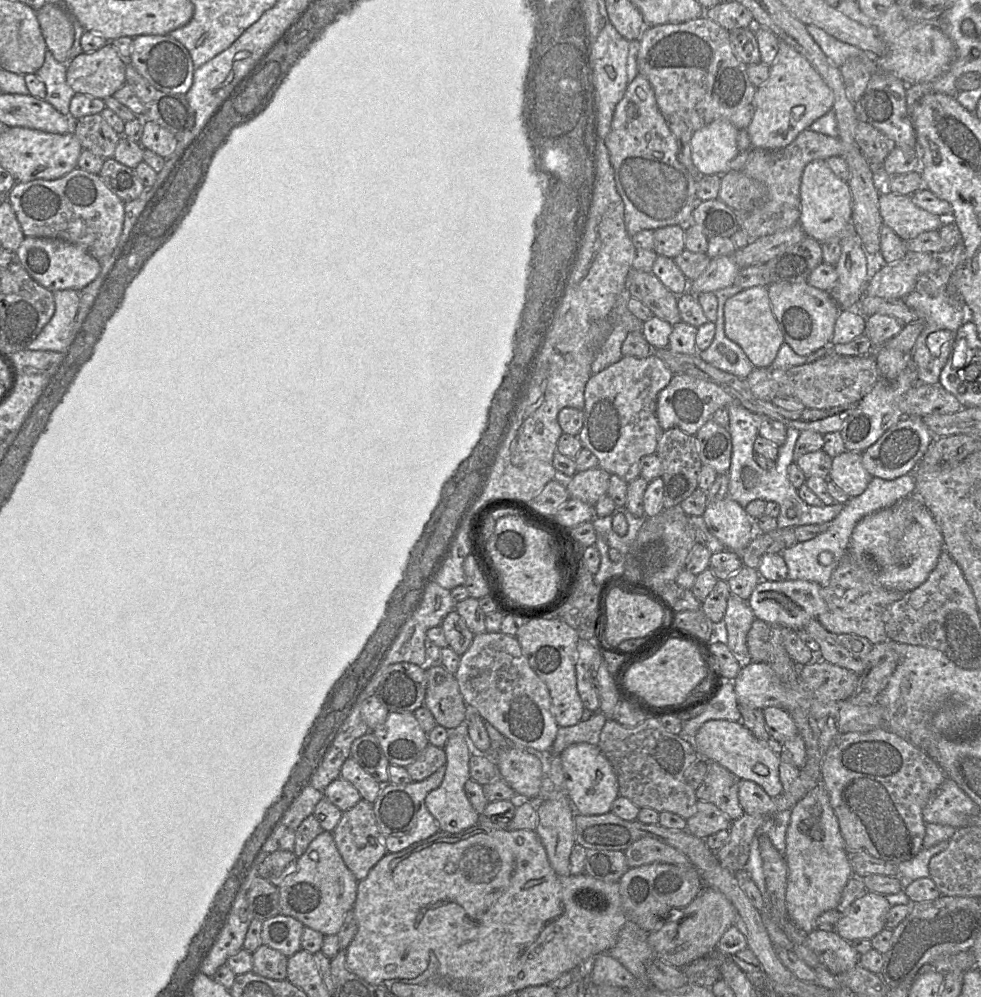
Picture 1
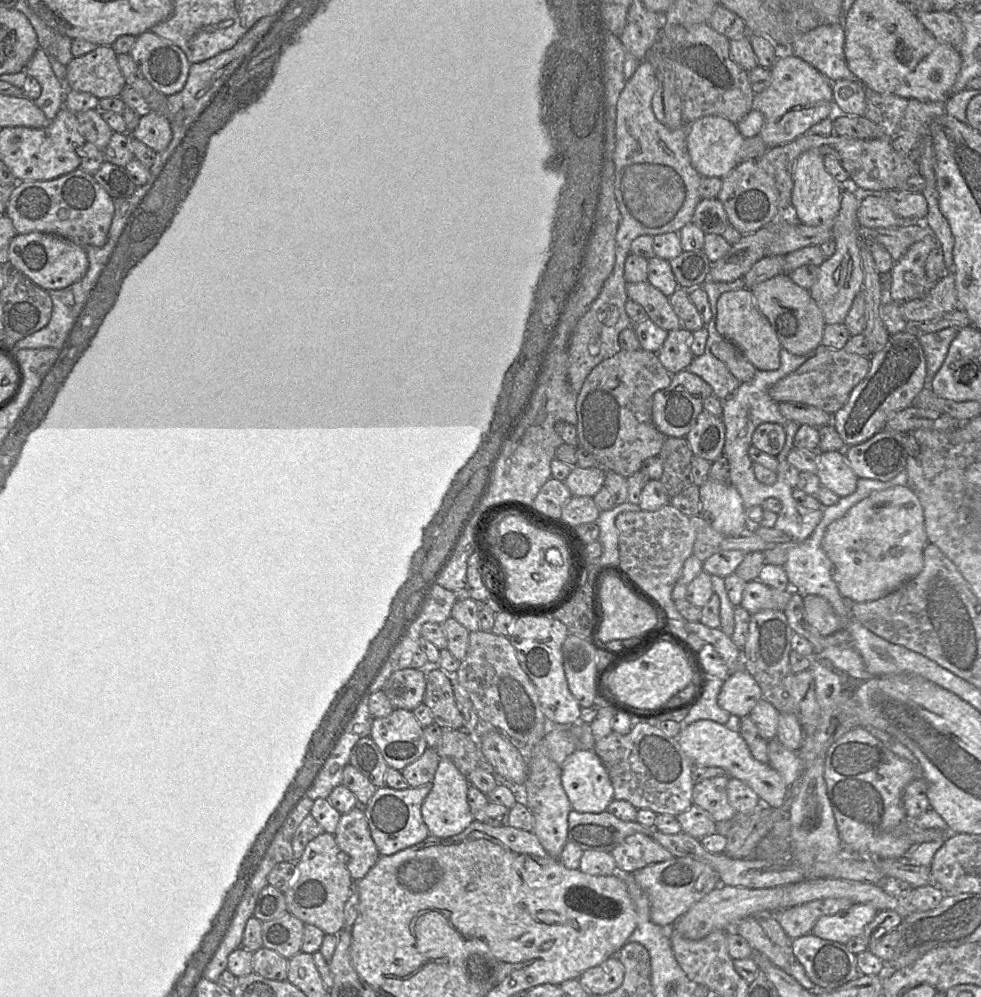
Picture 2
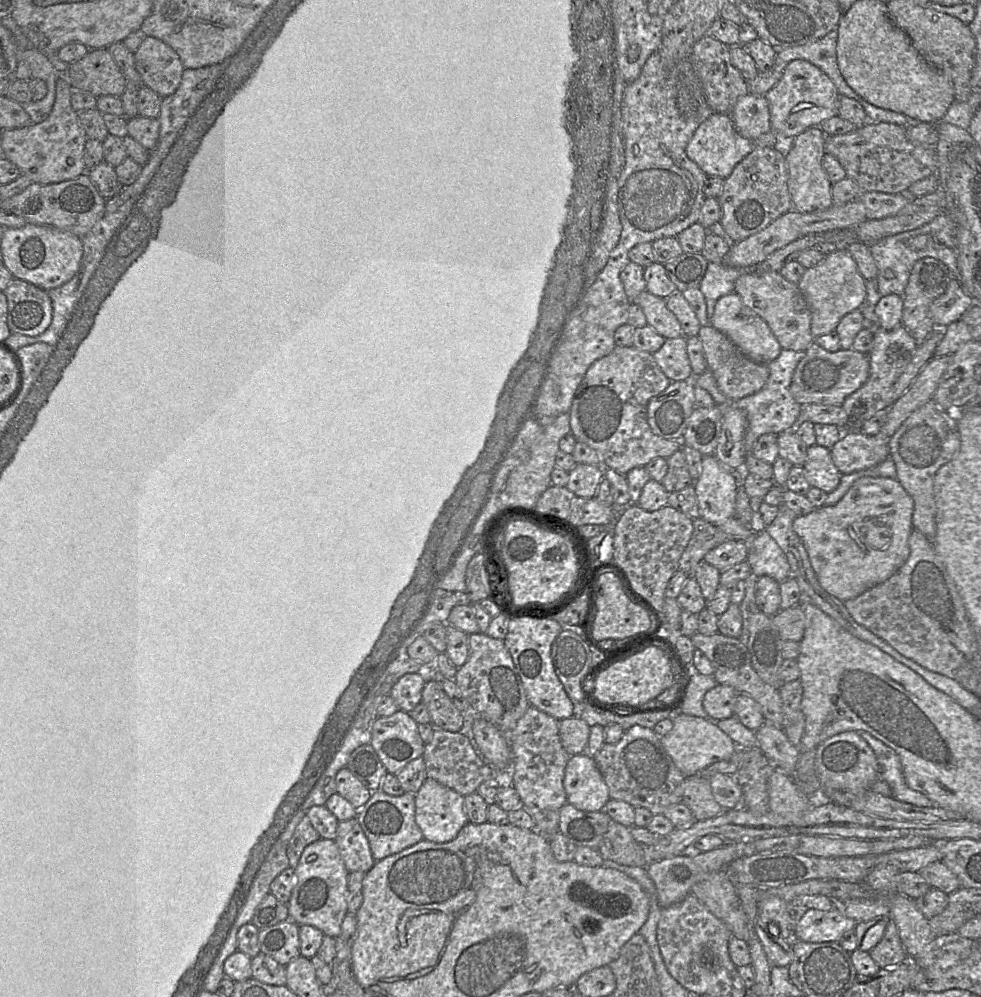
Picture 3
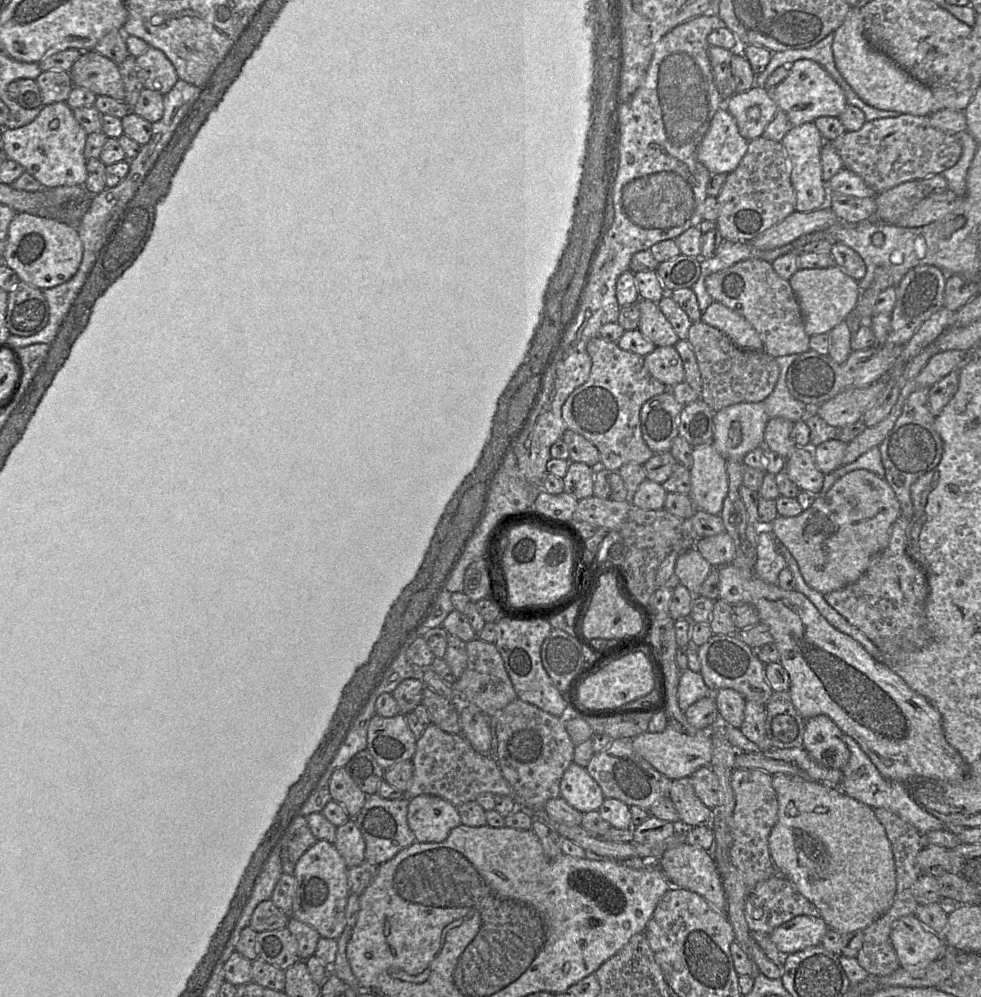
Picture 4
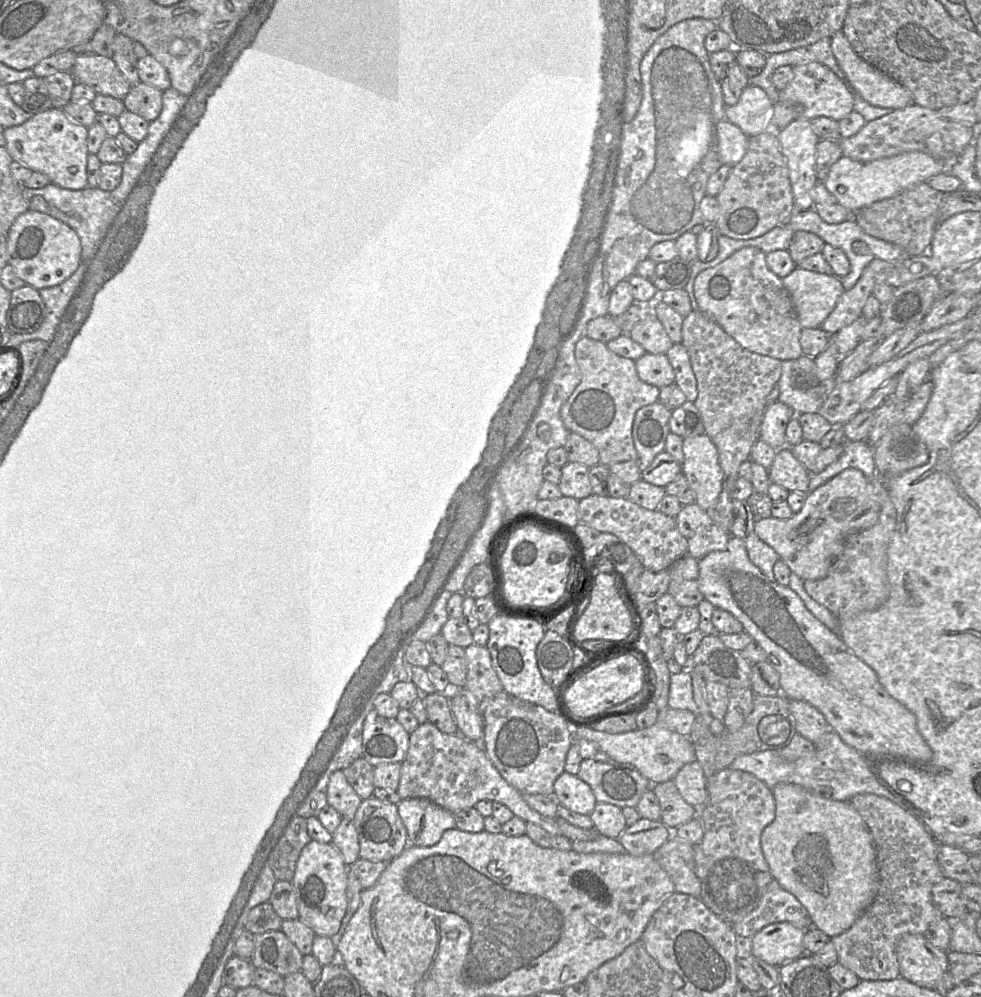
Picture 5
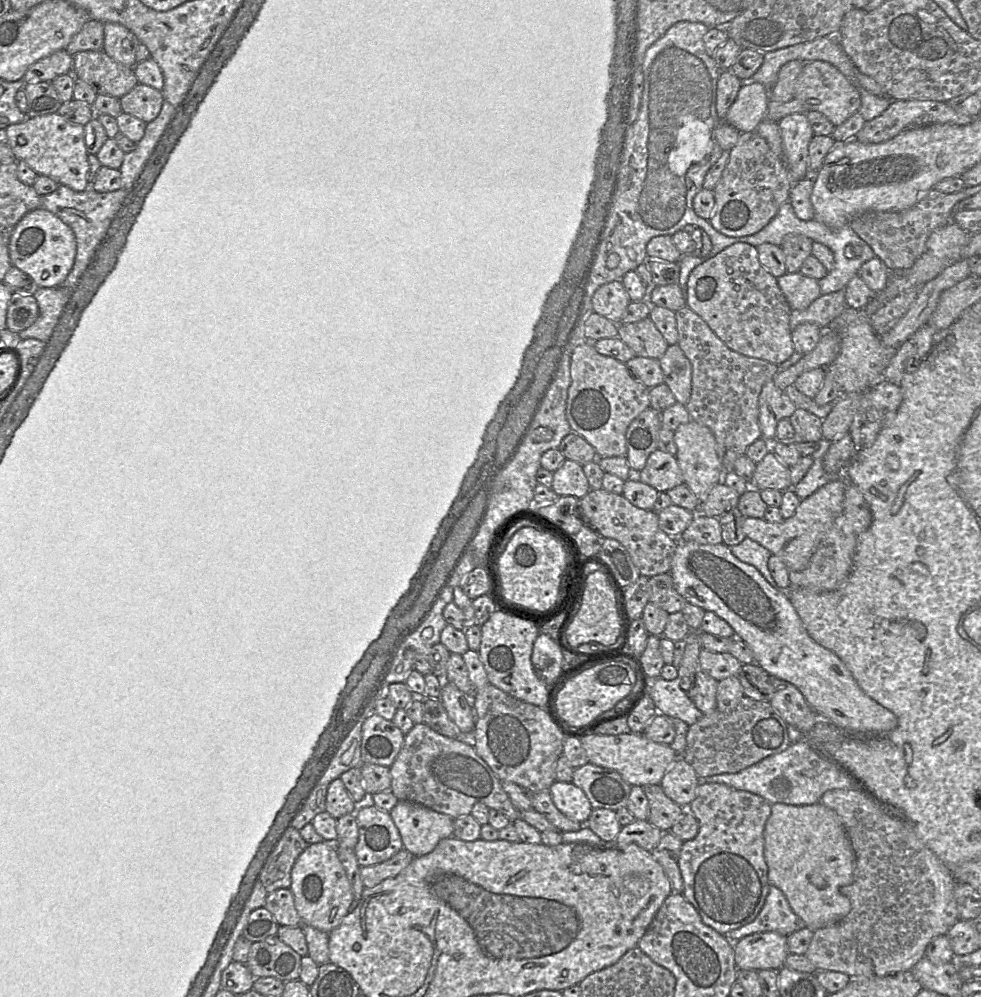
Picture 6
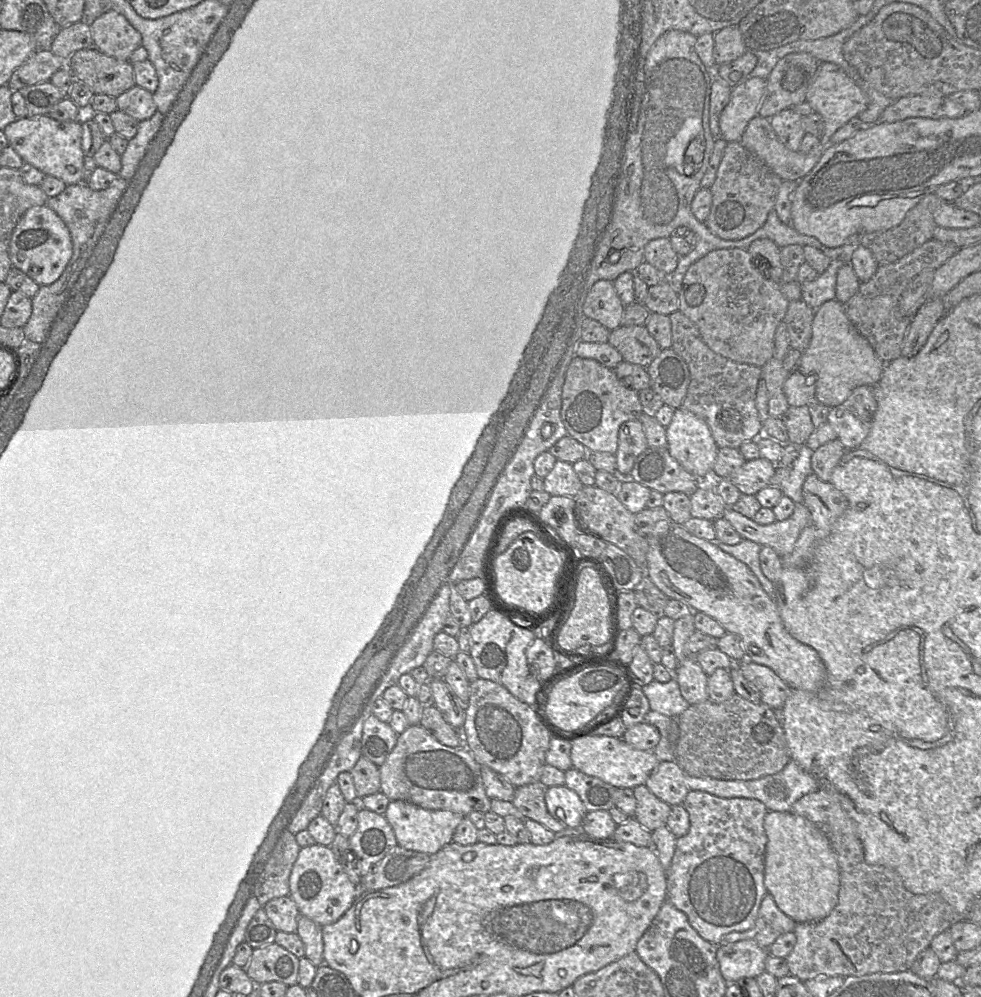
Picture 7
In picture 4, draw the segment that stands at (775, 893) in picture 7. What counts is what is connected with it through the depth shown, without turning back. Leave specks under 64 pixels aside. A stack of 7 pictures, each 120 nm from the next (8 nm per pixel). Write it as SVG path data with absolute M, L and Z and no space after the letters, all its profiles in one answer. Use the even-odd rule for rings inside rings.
M776 774L772 776L771 785L777 795L778 812L777 821L771 829L768 838L768 846L772 862L778 874L792 882L798 891L815 905L819 910L820 917L825 921L830 930L833 930L840 935L845 935L868 927L890 909L896 893L896 871L891 844L887 838L883 825L875 816L873 809L848 797L833 786L826 786L820 782L804 780L798 776L787 774Z

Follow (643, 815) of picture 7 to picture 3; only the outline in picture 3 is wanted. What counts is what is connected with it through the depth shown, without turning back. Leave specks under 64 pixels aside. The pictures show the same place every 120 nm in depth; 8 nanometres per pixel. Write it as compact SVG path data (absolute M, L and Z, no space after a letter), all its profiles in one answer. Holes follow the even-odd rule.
M692 775L692 776L688 776L688 777L685 778L684 783L683 783L683 795L682 795L681 803L684 804L685 806L687 806L691 810L694 818L697 821L707 820L709 818L713 818L713 817L721 814L724 810L730 810L730 809L722 808L715 801L715 799L713 797L713 794L712 794L710 781L708 779L708 777L702 776L702 775Z

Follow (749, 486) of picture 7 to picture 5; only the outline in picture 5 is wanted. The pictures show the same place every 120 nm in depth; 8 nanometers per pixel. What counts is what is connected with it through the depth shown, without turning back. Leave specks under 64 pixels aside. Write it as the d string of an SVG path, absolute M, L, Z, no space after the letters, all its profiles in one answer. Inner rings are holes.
M790 447L776 451L768 475L771 483L778 484L790 492L808 493L810 472L795 458Z

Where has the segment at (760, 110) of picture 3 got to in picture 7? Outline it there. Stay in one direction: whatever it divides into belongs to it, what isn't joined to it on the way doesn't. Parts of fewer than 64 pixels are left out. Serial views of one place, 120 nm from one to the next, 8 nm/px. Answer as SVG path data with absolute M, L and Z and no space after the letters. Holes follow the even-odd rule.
M748 77L732 88L730 100L719 117L721 137L727 142L739 141L749 121L758 113L766 80Z

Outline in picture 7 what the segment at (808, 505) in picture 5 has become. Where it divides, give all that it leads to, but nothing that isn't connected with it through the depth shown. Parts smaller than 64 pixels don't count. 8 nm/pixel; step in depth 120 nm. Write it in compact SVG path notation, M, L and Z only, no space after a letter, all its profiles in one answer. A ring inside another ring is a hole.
M796 504L791 517L770 525L760 525L728 508L723 517L731 523L742 539L753 541L760 546L771 547L780 557L793 552L795 544L810 520L810 512L803 504Z

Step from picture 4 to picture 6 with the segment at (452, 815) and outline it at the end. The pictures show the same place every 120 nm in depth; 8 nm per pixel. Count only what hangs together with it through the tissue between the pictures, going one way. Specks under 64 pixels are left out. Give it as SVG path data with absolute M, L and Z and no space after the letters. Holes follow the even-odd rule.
M398 801L389 813L400 832L403 849L415 857L430 853L442 839L454 834L455 819L420 804Z

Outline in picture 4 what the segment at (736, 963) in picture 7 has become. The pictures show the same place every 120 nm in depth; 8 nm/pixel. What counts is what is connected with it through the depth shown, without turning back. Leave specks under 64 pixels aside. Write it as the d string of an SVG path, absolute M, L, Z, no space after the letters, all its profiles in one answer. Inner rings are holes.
M800 915L774 929L769 936L780 952L789 955L820 945L828 930L821 917Z

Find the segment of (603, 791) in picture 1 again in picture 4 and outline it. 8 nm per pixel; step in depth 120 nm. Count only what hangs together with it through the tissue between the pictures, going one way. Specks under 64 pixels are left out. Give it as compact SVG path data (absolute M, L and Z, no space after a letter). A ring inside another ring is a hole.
M573 761L562 776L560 797L583 814L598 810L605 799L601 787L587 769Z

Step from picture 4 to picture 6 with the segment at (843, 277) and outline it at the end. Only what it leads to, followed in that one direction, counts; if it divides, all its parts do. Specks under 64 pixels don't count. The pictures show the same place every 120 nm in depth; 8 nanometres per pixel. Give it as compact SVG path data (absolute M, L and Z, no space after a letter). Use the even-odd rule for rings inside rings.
M800 271L786 273L777 282L792 310L805 310L822 295L818 280Z

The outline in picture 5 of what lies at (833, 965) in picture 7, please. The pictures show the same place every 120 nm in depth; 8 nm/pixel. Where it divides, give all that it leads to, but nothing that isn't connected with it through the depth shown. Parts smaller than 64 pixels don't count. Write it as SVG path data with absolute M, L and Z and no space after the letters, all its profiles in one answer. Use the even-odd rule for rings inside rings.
M859 794L850 801L866 823L873 838L879 875L879 888L872 904L854 924L842 934L832 937L837 952L837 962L852 971L860 980L894 980L900 970L896 956L896 945L904 934L924 934L929 924L940 916L936 908L932 889L944 879L937 859L937 842L923 824L896 803L874 794Z

